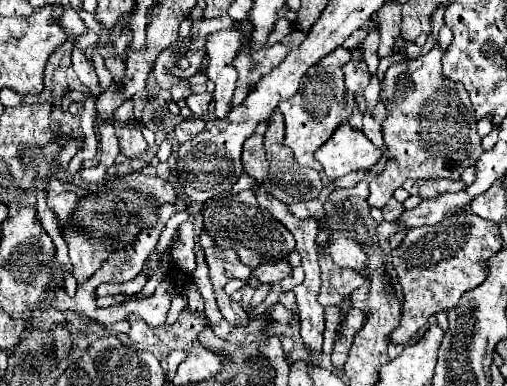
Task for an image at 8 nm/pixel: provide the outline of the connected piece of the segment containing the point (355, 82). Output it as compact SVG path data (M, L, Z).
M351 49L351 53L353 53L351 61L343 67L345 69L345 85L349 87L351 93L359 93L365 89L365 85L369 83L371 77L369 77L365 61L361 59L359 49Z

